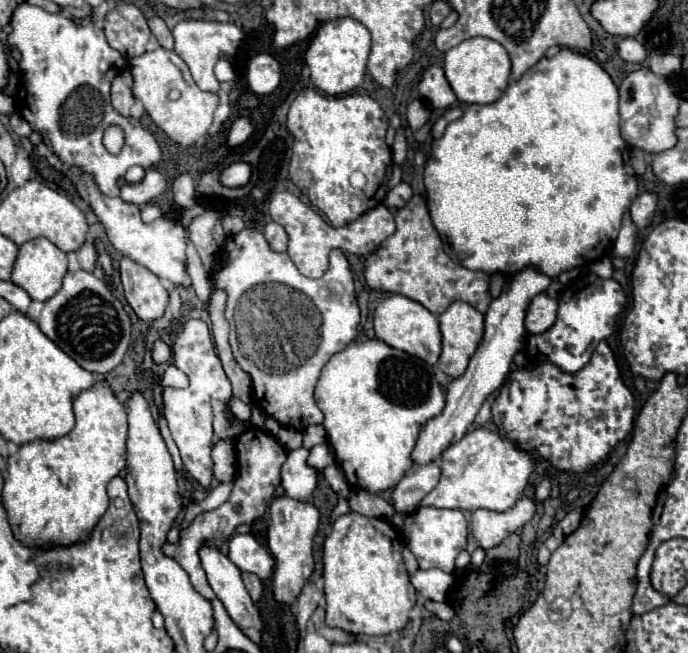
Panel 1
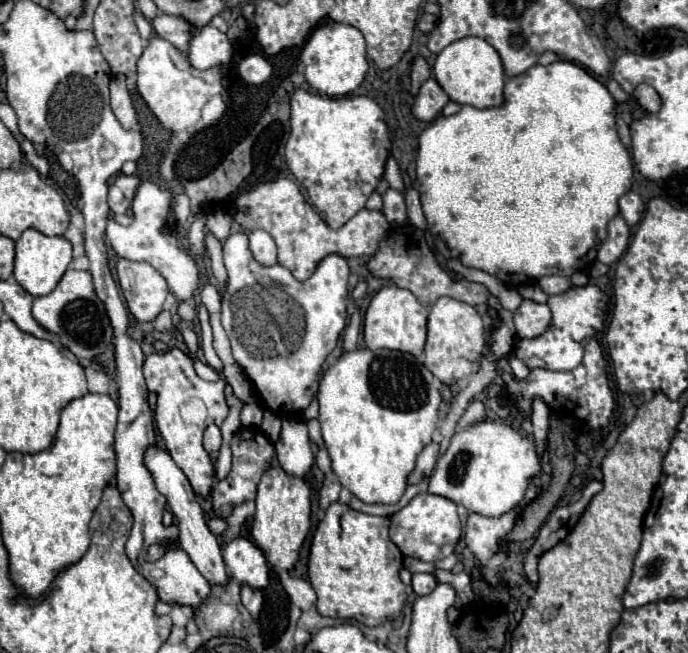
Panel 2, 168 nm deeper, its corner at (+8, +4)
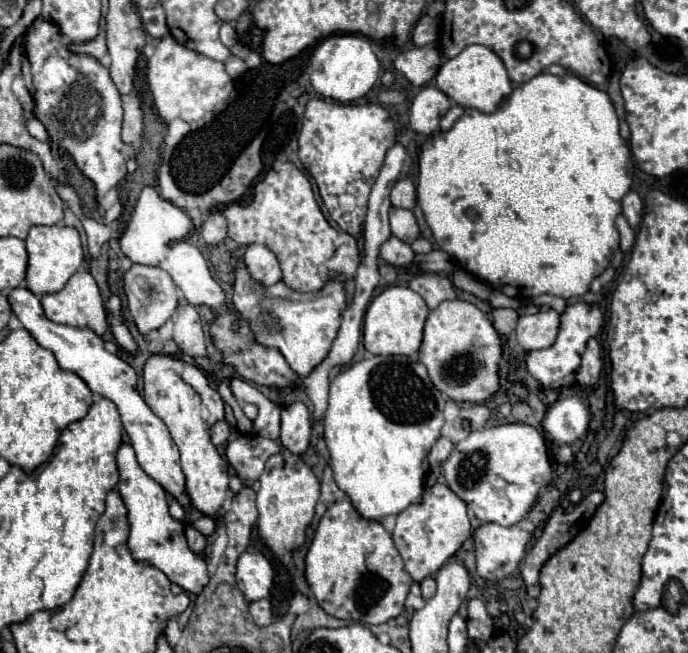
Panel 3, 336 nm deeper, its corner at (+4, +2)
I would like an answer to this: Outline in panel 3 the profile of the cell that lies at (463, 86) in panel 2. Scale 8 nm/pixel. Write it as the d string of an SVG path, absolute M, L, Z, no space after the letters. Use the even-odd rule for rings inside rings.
M468 45L460 55L444 61L436 75L436 85L454 103L462 107L474 107L482 113L492 113L512 93L514 87L502 59L484 45Z

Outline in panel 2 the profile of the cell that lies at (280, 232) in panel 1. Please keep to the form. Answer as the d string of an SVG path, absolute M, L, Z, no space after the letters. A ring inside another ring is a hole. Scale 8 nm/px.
M254 231L248 235L248 247L252 251L252 257L264 265L264 267L270 267L270 265L276 265L276 243L274 239L266 233L266 231Z

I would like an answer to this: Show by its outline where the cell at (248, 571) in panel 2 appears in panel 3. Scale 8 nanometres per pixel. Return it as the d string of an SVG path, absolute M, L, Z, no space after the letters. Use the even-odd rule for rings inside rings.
M246 551L240 555L238 565L236 565L236 581L246 601L252 603L270 595L274 569L264 555Z

